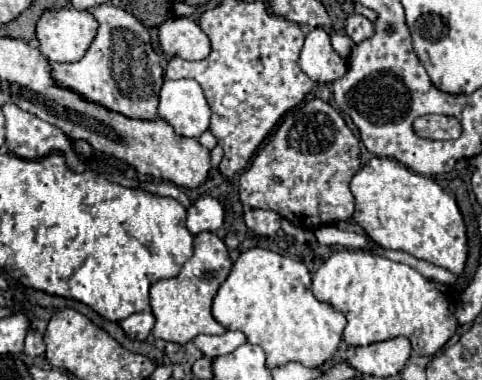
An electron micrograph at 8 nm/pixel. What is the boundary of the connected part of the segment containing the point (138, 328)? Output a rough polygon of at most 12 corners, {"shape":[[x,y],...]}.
{"shape":[[150,311],[134,313],[120,323],[132,339],[144,341],[152,327]]}

